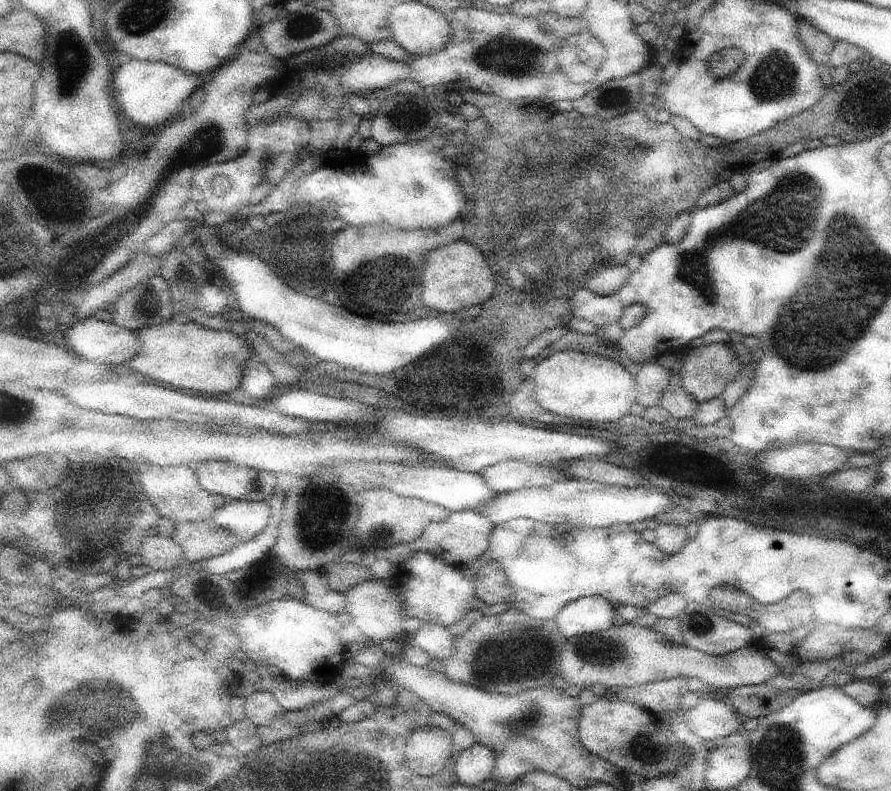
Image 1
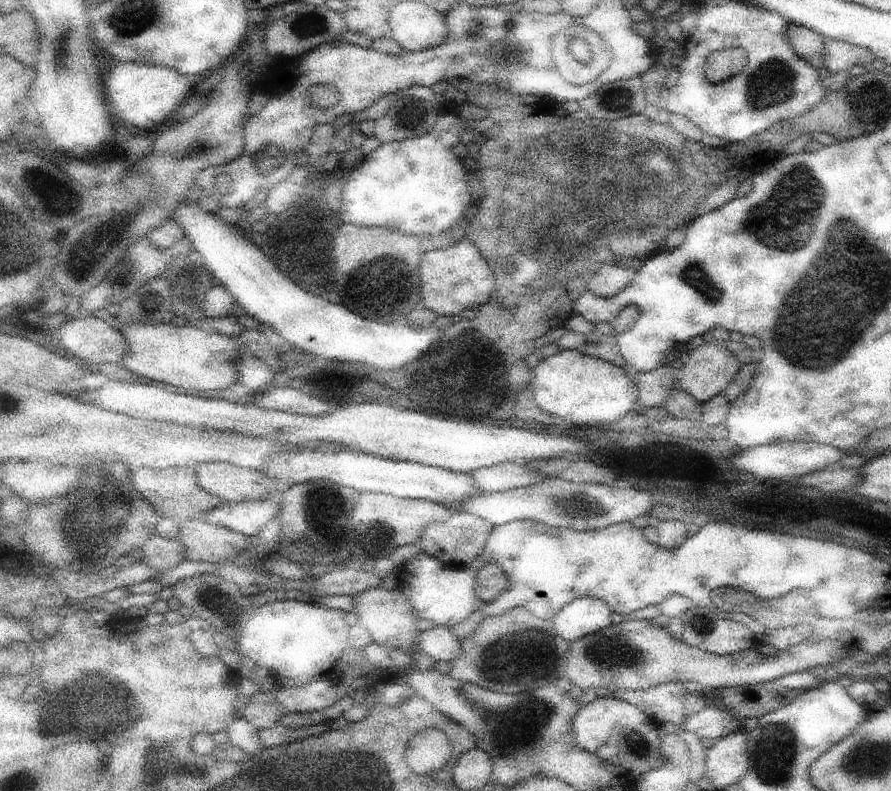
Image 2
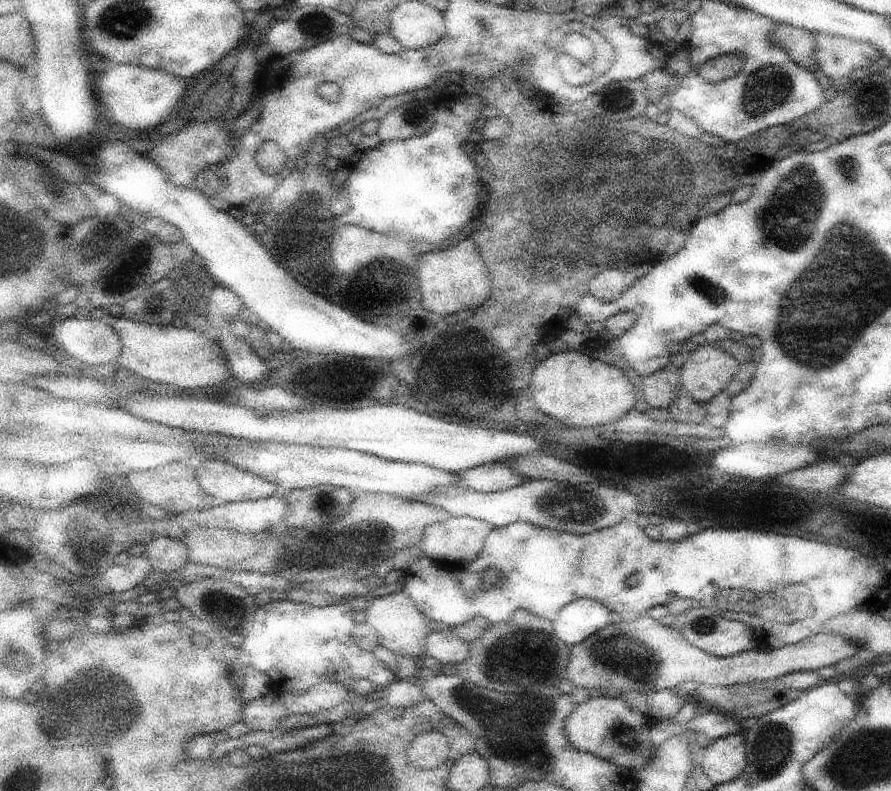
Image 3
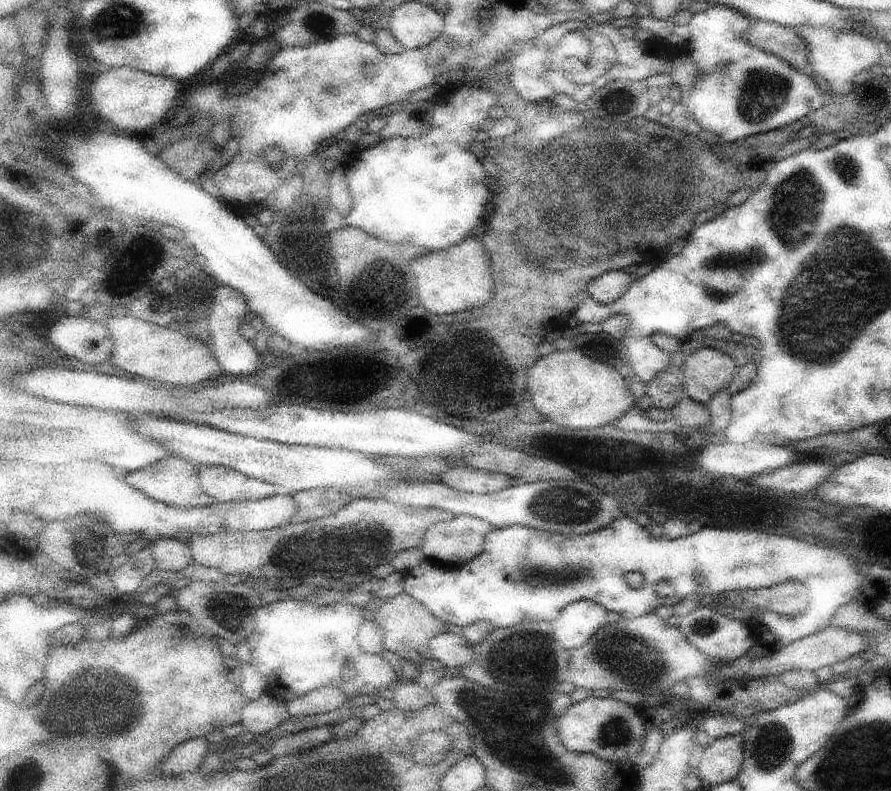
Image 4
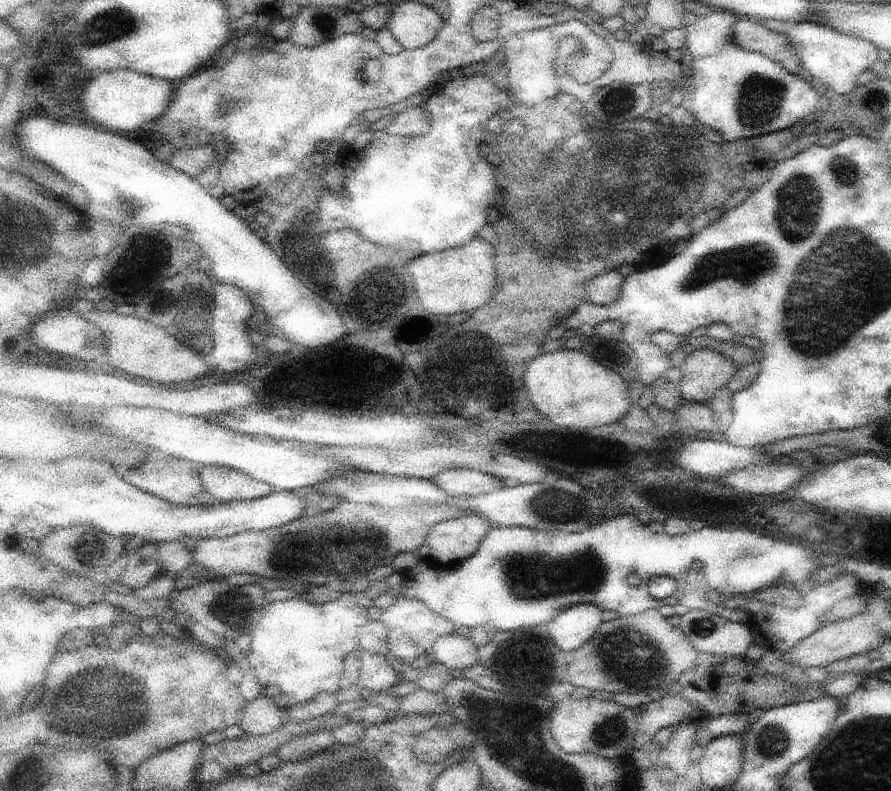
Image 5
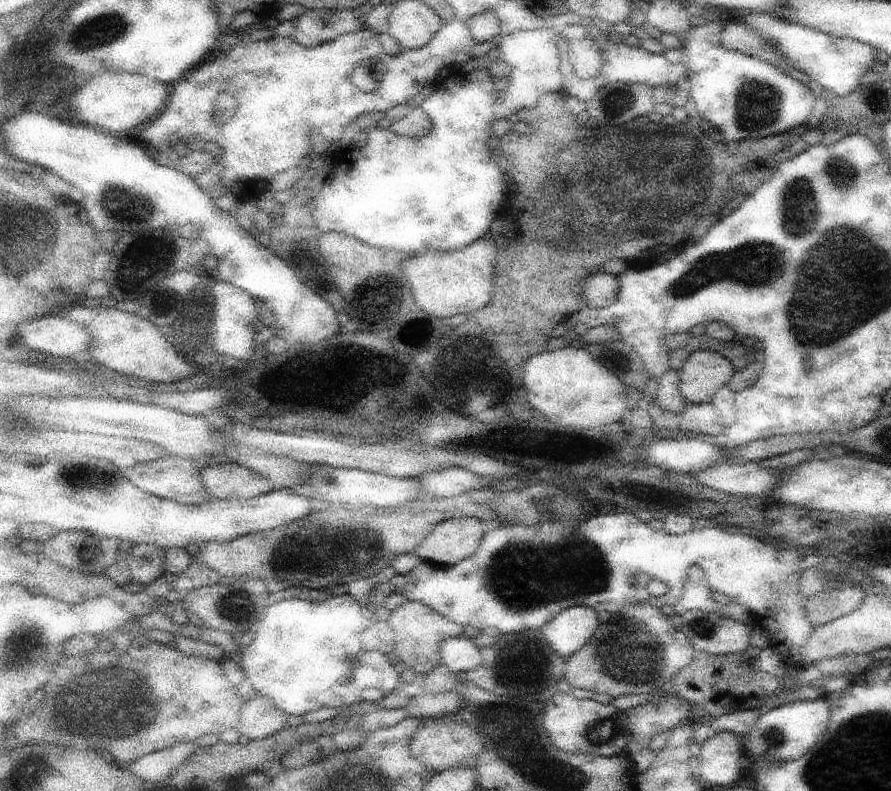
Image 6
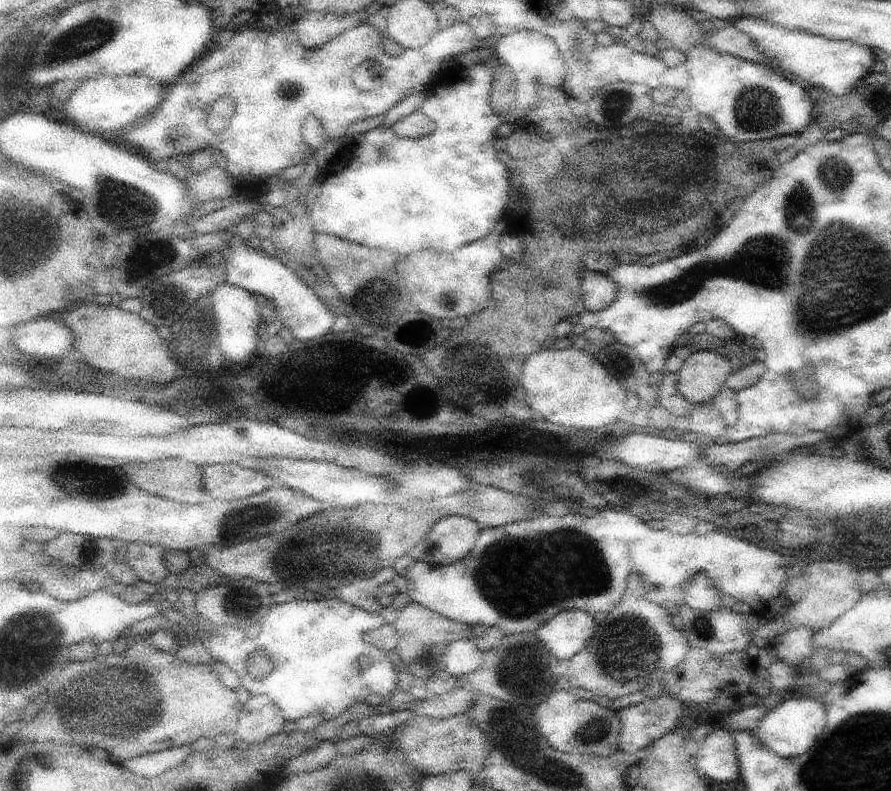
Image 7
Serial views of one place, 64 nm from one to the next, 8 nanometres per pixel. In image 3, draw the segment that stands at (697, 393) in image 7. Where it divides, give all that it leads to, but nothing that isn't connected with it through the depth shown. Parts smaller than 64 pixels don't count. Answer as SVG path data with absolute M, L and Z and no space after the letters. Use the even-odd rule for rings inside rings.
M711 343L700 345L687 355L686 363L680 367L680 384L684 392L703 405L732 382L740 367L729 352Z

